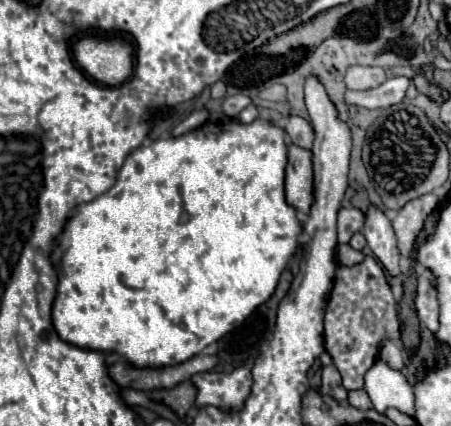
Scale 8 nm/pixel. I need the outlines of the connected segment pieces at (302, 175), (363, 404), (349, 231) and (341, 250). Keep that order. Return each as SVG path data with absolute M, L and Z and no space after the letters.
M296 145L288 147L286 201L302 213L308 213L310 205L314 203L312 157L308 149L298 149Z
M350 391L348 393L348 403L358 407L358 409L370 409L372 407L372 403L370 403L370 399L364 391Z
M356 207L340 209L338 211L338 243L348 243L350 237L364 227L364 221L366 221L366 215L360 209Z
M338 245L338 263L342 267L352 267L352 265L360 265L364 261L364 255L356 249L352 249L350 245Z

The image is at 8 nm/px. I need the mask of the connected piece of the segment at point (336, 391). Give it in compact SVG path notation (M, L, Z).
M326 365L322 369L322 383L320 383L320 391L326 395L332 395L336 401L346 403L346 389L342 385L342 375L336 369L336 365Z

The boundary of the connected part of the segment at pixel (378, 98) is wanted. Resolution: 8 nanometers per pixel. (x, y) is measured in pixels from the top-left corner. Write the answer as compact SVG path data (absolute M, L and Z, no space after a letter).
M390 77L378 89L370 91L346 91L346 103L360 105L366 109L380 109L400 103L406 97L406 89L410 87L408 77Z

